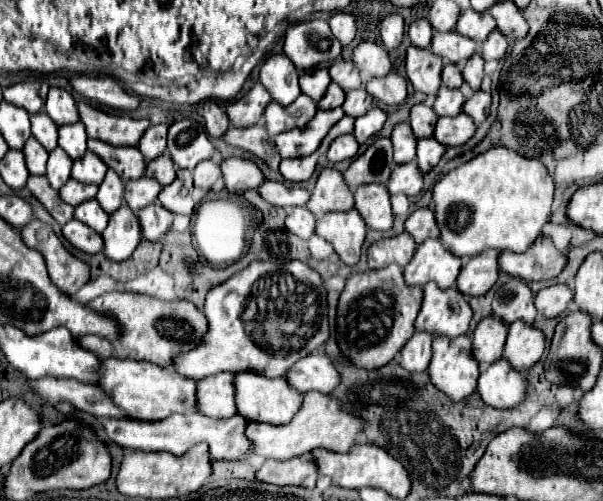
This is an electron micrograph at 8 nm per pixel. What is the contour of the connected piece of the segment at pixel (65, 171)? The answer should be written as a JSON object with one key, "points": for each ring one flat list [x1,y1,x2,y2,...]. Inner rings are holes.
{"points":[[54,148,50,152,48,172,46,172,50,186,54,186,54,190,62,188,64,182,70,178,70,168,72,168,72,158,68,158,68,154,62,148]]}

